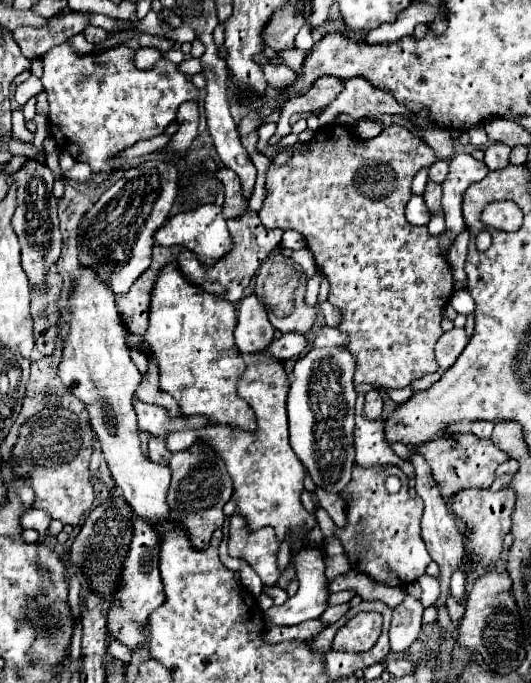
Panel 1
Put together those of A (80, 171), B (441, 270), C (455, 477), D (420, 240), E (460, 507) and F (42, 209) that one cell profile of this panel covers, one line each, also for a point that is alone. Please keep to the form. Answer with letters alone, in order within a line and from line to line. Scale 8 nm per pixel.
A
B D
C
E
F

